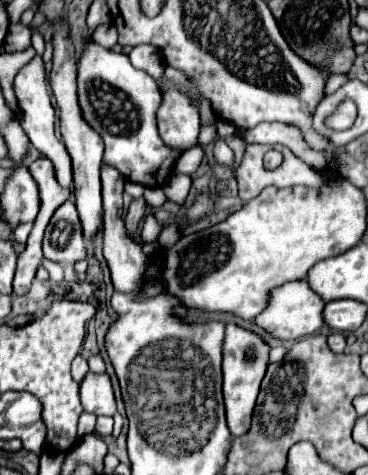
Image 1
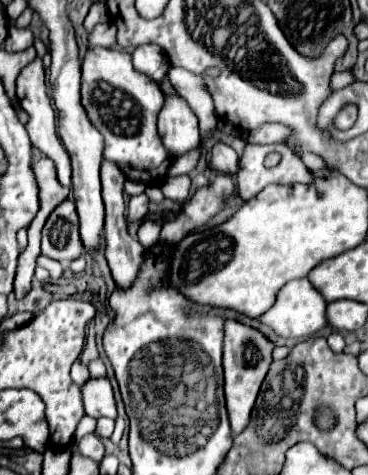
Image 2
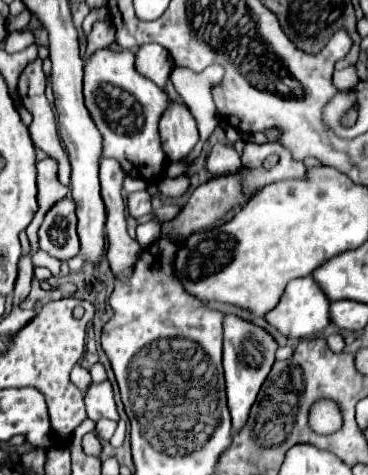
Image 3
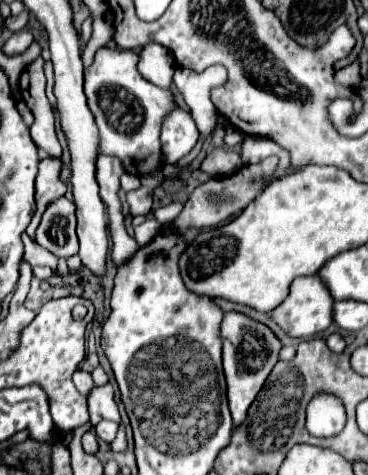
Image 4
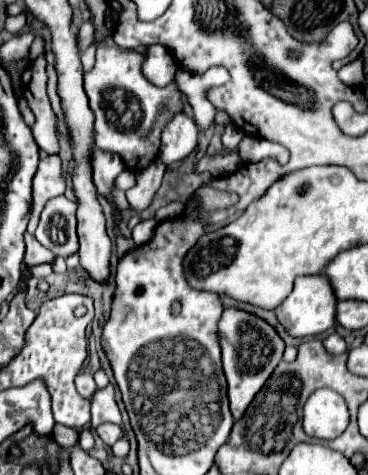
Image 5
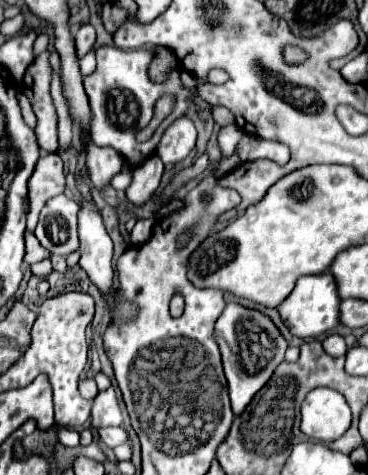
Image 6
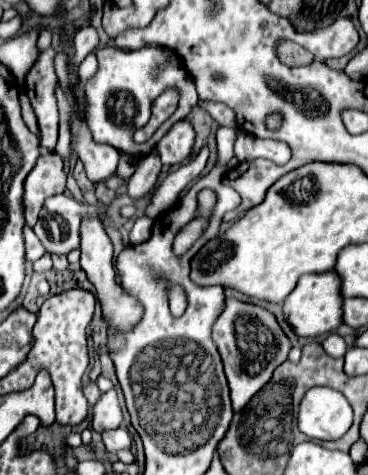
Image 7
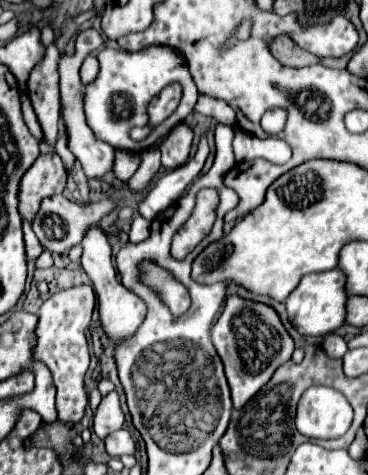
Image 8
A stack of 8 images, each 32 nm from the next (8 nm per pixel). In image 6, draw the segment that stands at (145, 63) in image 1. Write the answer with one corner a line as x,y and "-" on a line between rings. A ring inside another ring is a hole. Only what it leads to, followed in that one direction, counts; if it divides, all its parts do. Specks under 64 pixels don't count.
154,46
154,58
152,58
150,66
148,66
150,80
156,82
156,84
166,82
168,74
174,70
174,66
176,66
174,54
164,46

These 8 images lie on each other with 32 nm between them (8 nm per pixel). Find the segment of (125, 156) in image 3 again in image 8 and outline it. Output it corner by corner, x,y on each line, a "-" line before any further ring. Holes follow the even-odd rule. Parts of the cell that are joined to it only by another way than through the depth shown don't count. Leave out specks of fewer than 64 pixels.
148,46
144,50
138,52
124,52
118,48
102,48
98,52
98,62
100,62
100,72
96,76
94,82
86,84
84,90
84,110
86,110
86,122
92,128
94,136
114,148
120,150
128,150
128,152
144,152
150,146
156,144
156,140
168,132
178,120
184,120
196,100
198,100
198,90
196,84
190,76
190,70
186,66
186,62
180,58
180,52
176,52
174,48
168,46
-
178,82
182,86
182,100
180,106
176,108
176,112
164,120
146,140
142,142
134,142
130,138
130,130
134,126
144,126
148,124
148,104
150,100
160,94
162,88
166,88
168,84

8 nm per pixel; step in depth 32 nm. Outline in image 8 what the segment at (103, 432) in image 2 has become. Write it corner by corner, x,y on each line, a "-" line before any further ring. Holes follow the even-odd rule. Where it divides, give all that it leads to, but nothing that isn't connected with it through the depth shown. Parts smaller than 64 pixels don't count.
120,428
120,430
112,432
112,434
108,434
104,438
104,444
106,444
106,452
110,456
134,454
134,448
136,448
136,444
134,444
134,440
132,440
132,436
130,436
130,432
126,428

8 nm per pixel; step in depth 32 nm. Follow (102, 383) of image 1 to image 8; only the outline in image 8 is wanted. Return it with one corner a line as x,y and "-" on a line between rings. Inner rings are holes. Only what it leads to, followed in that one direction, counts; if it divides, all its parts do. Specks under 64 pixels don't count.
110,392
110,394
102,396
102,402
96,408
96,412
94,412
94,426
92,426
92,430
96,428
96,434
104,440
110,432
122,428
122,424
124,424
124,414
120,410
118,394

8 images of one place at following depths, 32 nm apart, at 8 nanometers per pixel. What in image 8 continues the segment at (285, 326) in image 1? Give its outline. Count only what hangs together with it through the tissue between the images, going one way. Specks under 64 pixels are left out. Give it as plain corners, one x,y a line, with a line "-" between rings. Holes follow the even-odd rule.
334,268
328,272
304,276
296,290
286,298
286,312
302,336
324,336
344,324
346,300
348,294
344,292
344,274

